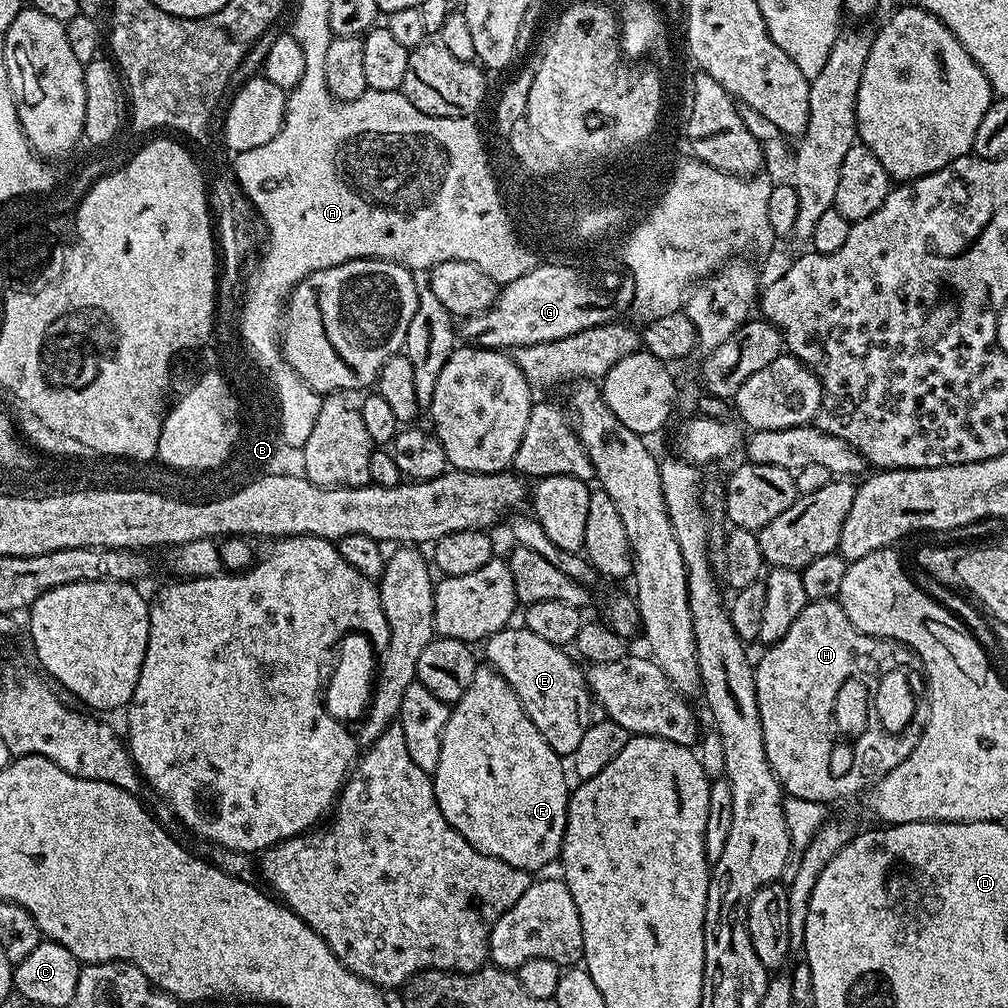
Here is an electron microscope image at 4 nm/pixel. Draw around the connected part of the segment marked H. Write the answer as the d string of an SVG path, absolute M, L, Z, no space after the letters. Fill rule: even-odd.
M839 599L809 600L808 605L798 614L798 618L794 618L794 623L790 625L790 630L786 630L784 637L767 645L763 649L764 657L755 661L756 697L762 722L762 742L766 758L774 774L780 779L781 789L788 796L806 798L819 804L841 799L840 788L836 788L836 784L828 780L828 709L842 683L853 676L854 662L864 650L870 650L868 635L858 631L850 622L850 618L846 618L846 610L842 610Z

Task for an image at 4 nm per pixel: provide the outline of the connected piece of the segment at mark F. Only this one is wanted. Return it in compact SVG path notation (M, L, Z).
M491 666L477 667L474 682L470 682L466 694L462 694L458 703L451 705L451 710L450 722L446 722L446 730L442 734L442 754L438 758L438 770L432 776L436 801L446 822L450 822L450 826L454 826L454 830L458 830L458 834L462 834L462 838L466 838L466 842L470 842L470 846L474 846L483 856L493 856L518 870L526 870L533 874L539 873L539 868L546 867L551 860L555 861L559 857L560 847L564 845L570 795L570 783L568 784L567 778L564 777L565 761L550 746L550 742L546 742L546 738L542 738L542 734L538 734L538 726L534 726L534 722L530 722L522 702L518 702L516 691L508 685L506 678L498 675L495 668Z

